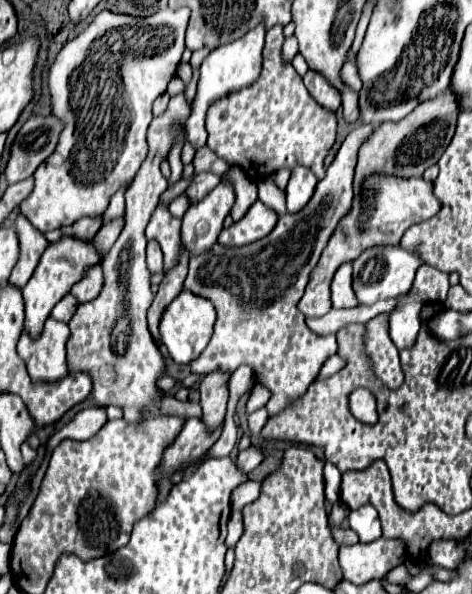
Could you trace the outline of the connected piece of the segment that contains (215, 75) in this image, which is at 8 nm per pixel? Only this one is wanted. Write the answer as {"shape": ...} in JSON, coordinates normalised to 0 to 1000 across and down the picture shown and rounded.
{"shape":[[[547,42],[542,49],[525,52],[517,62],[483,72],[483,76],[466,76],[466,82],[453,82],[428,106],[424,113],[424,133],[419,133],[419,153],[415,163],[407,170],[407,187],[403,197],[394,204],[394,231],[411,247],[432,247],[436,244],[436,190],[445,184],[445,177],[487,157],[500,157],[525,143],[534,143],[547,130],[551,130],[551,116],[555,116],[555,82],[559,82],[559,42]]]}

